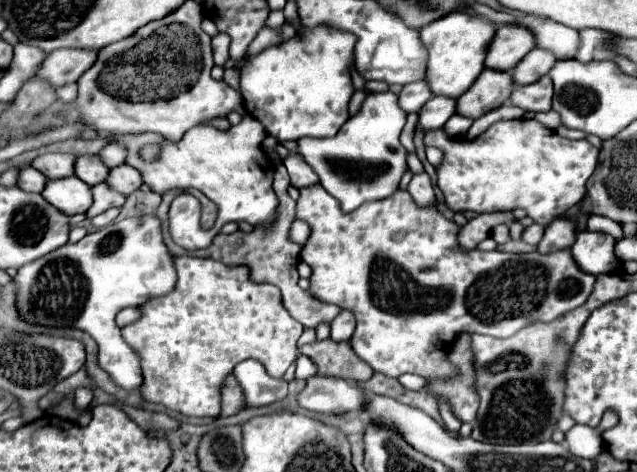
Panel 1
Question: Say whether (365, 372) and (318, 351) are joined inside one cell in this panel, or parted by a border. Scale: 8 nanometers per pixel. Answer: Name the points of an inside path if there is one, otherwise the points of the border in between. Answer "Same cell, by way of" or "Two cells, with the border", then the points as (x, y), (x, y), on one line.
Same cell, by way of (338, 359)

